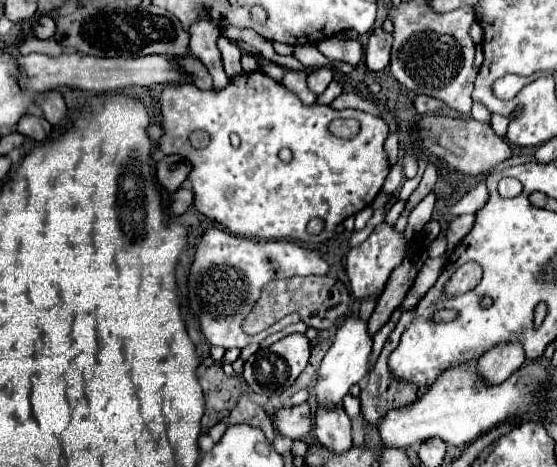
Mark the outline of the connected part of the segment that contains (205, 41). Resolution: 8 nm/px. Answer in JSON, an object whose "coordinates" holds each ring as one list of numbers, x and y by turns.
{"coordinates":[[199,17,189,27,189,33,191,33,191,43,189,43,191,55,195,55,207,67,207,71,213,77,213,87,217,91,225,89,229,79,227,79,225,71,223,71,221,53,217,49,217,37,219,37,217,25,213,25,207,17]]}

